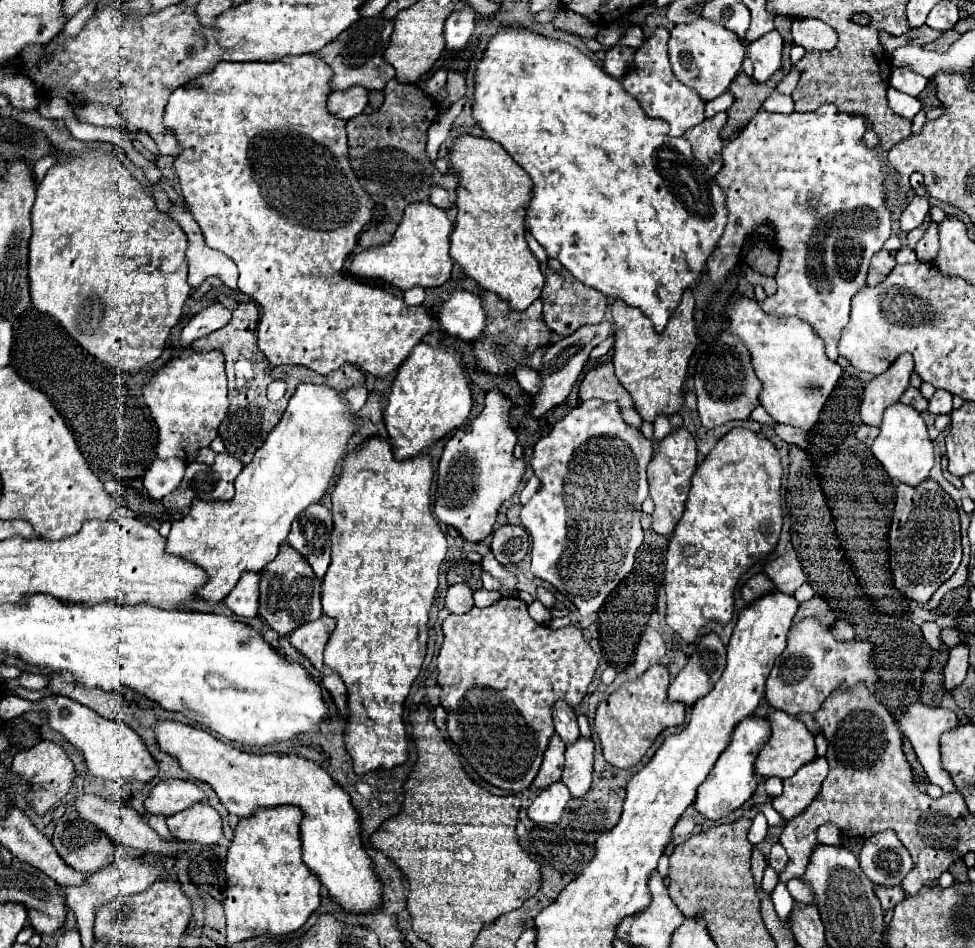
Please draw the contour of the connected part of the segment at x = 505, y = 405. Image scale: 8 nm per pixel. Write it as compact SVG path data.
M499 388L489 390L483 412L453 434L439 460L433 512L439 522L453 526L469 542L479 544L491 534L501 504L509 500L523 482L525 458L513 456L515 430L509 424L511 410L511 398Z

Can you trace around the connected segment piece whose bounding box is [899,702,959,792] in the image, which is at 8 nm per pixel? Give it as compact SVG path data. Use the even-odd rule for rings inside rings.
M915 702L907 708L907 712L899 718L899 730L903 736L909 738L921 766L925 768L931 784L937 784L943 792L957 792L955 784L951 782L951 774L947 774L947 770L943 770L941 766L941 750L939 750L939 738L943 732L947 730L955 730L959 726L955 712L945 710L945 708L933 708L933 706L925 706L921 702Z

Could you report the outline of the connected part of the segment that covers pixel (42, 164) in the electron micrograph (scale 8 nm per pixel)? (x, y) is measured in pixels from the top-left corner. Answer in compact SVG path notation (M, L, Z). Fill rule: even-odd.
M47 154L47 158L41 158L39 162L35 162L35 168L33 168L33 172L35 172L35 178L37 178L37 182L45 176L45 172L53 166L53 162L55 162L55 154Z

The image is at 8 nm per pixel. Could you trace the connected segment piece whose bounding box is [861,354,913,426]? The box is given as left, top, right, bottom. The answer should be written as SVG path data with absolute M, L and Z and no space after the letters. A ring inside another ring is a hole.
M901 354L883 374L875 376L863 392L861 420L869 426L879 426L887 406L899 402L899 396L909 386L909 376L913 370L911 354Z

